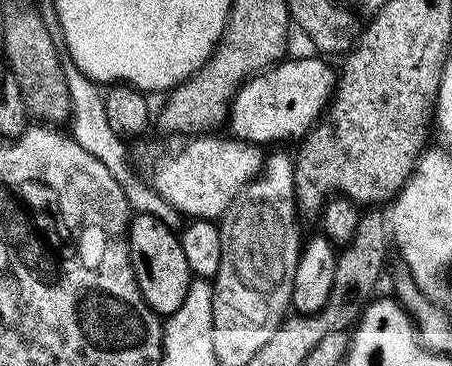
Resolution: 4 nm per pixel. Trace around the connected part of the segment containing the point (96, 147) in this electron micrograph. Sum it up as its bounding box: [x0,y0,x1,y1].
[64,63,147,195]

